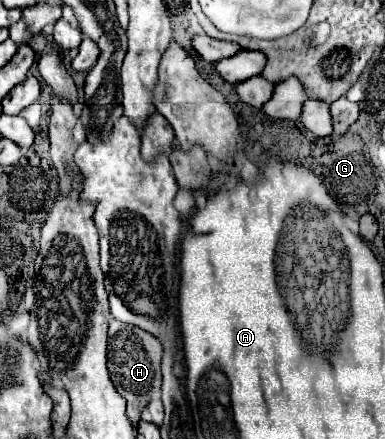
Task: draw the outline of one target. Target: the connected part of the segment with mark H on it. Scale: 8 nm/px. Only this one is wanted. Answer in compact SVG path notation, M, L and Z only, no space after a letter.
M110 320L108 330L108 372L118 394L126 400L126 416L130 422L138 422L142 410L150 404L152 396L160 390L162 374L160 374L160 358L162 358L162 344L156 336L146 330L132 330L118 320Z

